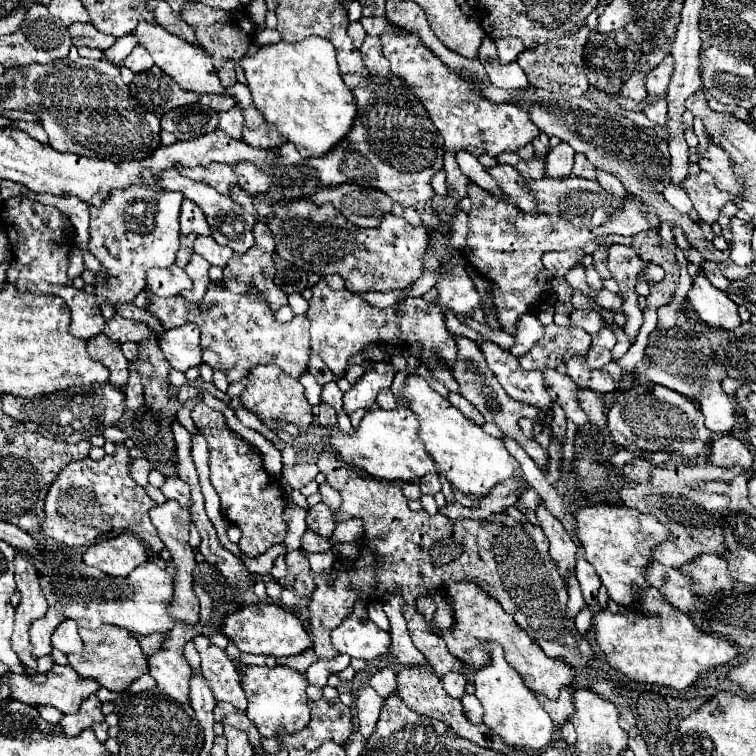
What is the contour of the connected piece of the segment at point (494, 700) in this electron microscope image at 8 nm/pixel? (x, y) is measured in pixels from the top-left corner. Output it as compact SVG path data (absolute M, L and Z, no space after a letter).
M487 642L487 650L489 650L491 662L487 666L481 666L475 670L475 688L477 688L475 696L479 698L479 702L483 704L483 710L485 710L483 722L487 726L491 726L509 746L531 748L531 750L539 750L539 748L547 746L551 742L553 730L555 730L553 720L541 708L535 694L521 682L517 670L513 670L505 662L503 648L495 642Z

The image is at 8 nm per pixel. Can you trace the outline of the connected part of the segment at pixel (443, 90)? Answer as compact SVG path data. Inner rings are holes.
M389 24L381 34L381 44L383 54L391 64L391 72L401 78L403 84L411 86L411 92L423 100L423 108L443 136L443 152L455 154L465 150L479 156L487 150L491 156L499 156L501 152L517 152L541 132L519 106L511 102L493 104L479 96L471 84L459 74L453 74L429 48L415 44L415 34L397 36L395 26Z

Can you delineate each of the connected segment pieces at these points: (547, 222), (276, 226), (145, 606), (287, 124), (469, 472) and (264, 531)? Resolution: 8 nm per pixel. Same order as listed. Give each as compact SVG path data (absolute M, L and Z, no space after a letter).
M565 176L565 178L541 178L535 182L529 182L531 190L535 190L535 196L539 198L539 214L525 214L517 206L507 204L499 200L497 196L481 190L477 184L469 184L467 194L471 198L471 212L469 212L469 236L467 246L463 250L463 258L479 270L479 274L491 282L495 282L493 296L497 304L497 322L501 324L501 330L515 336L517 322L527 312L537 312L543 302L545 294L537 286L537 274L543 270L541 256L551 250L581 250L591 240L605 238L607 234L621 234L621 236L635 236L647 228L651 228L647 214L643 212L643 202L635 194L627 194L625 200L617 200L613 194L605 194L605 190L595 180L579 178L579 176Z
M297 200L287 206L275 206L271 216L267 218L267 224L273 232L275 244L277 244L277 254L285 258L287 262L303 268L305 272L315 272L321 276L327 274L339 274L345 282L347 288L355 294L365 294L365 292L393 292L393 290L403 290L411 282L419 280L425 268L425 250L427 250L427 228L419 226L413 228L405 222L405 218L387 214L383 216L381 224L377 228L361 228L351 224L343 214L337 214L333 206L315 206L313 202L307 200Z
M53 558L53 560L43 562L41 574L57 574L57 604L49 606L49 612L43 618L39 618L37 622L31 622L29 634L31 634L35 658L51 654L49 638L51 638L55 626L59 622L63 622L65 618L73 618L83 628L99 628L103 624L113 624L113 626L121 626L121 628L127 628L127 630L143 634L143 636L147 636L151 632L169 632L173 628L175 618L171 618L171 614L167 612L167 606L173 602L175 582L173 582L173 576L167 570L159 568L155 562L143 562L127 578L119 578L119 576L103 574L101 570L89 570L89 566L85 566L85 564L81 564L79 568L55 568L55 558Z
M311 36L305 42L297 42L297 44L277 42L271 46L261 46L257 54L253 54L251 58L243 58L241 66L247 78L247 86L251 88L255 106L265 116L265 122L275 124L275 128L289 142L297 146L301 156L317 158L317 156L327 154L353 128L353 122L357 118L357 102L353 98L353 92L341 80L337 58L335 58L335 48L329 40L321 36Z
M409 374L403 386L403 396L409 400L409 408L419 418L419 436L425 442L427 452L439 464L439 470L447 476L447 480L461 492L473 494L475 498L483 498L489 490L505 480L523 482L523 472L511 454L505 450L501 438L489 436L481 426L473 420L465 418L447 398L437 394L423 376Z
M203 400L195 404L191 418L209 444L211 484L221 498L221 514L229 520L229 524L239 526L243 532L239 540L241 552L245 556L259 556L269 546L283 542L287 536L287 522L283 518L287 500L279 480L263 468L261 454L257 454L247 440L239 438L227 426L223 412L211 410Z

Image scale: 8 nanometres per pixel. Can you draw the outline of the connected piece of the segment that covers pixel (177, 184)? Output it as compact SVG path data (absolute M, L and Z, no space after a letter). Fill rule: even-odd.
M167 170L167 174L163 174L163 186L167 186L167 190L179 190L185 194L185 198L197 202L201 206L201 210L205 212L205 218L211 226L211 236L221 244L221 246L231 246L235 252L247 252L253 246L253 234L251 234L251 226L255 224L255 220L259 220L259 216L251 216L247 214L237 202L233 202L227 196L221 196L215 188L211 188L209 184L203 182L195 182L191 178L179 176L177 170Z

